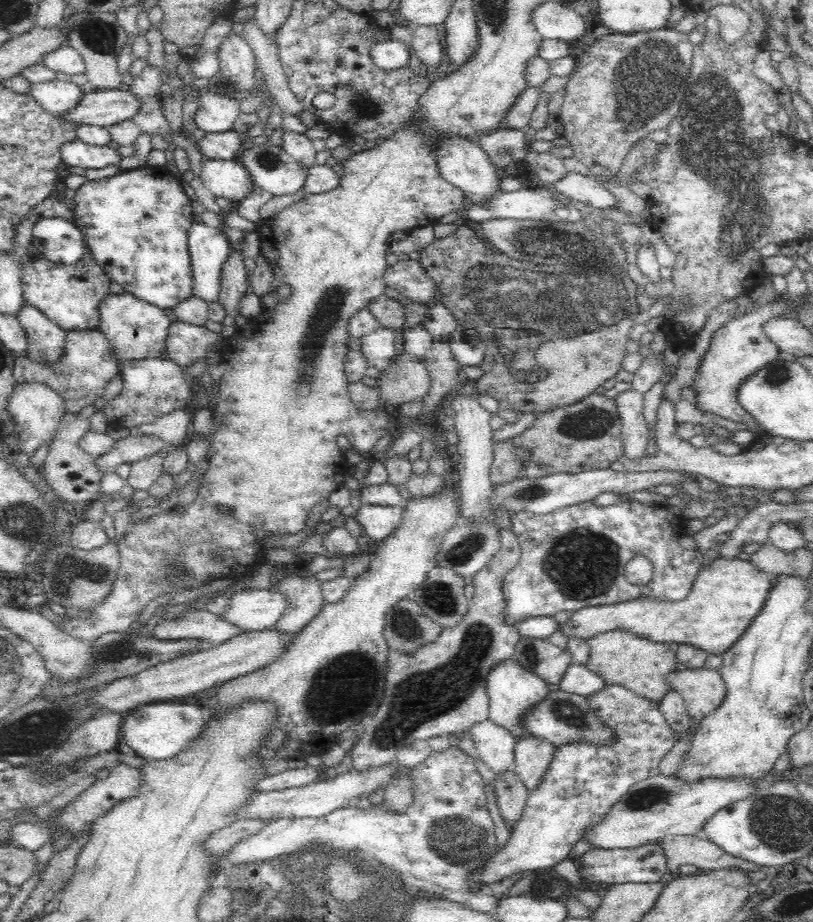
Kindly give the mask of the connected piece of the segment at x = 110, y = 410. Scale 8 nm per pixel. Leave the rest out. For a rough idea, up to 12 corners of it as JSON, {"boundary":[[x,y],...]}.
{"boundary":[[166,355],[121,361],[102,409],[112,429],[150,424],[188,402]]}

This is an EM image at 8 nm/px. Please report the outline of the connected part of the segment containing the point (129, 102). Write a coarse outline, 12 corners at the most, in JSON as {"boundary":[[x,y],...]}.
{"boundary":[[130,91],[83,94],[63,118],[109,127],[128,120],[141,102]]}

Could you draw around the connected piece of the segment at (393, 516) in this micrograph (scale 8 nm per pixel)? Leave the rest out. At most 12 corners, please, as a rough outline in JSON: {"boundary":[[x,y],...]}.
{"boundary":[[362,503],[354,518],[375,544],[400,526],[399,506]]}

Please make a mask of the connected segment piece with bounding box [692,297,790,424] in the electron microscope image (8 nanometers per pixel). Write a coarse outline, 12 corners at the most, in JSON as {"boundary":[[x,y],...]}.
{"boundary":[[781,297],[725,322],[692,384],[696,408],[753,423],[737,401],[745,378],[779,357],[766,335]]}

